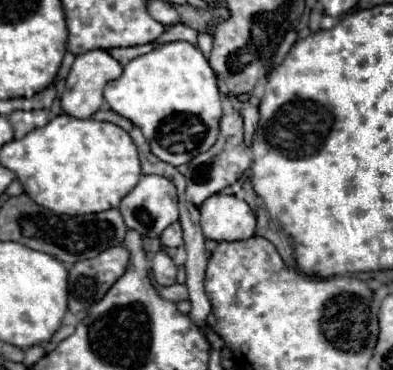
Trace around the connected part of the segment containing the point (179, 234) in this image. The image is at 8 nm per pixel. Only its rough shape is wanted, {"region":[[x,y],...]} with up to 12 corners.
{"region":[[179,221],[161,233],[163,247],[183,247]]}

